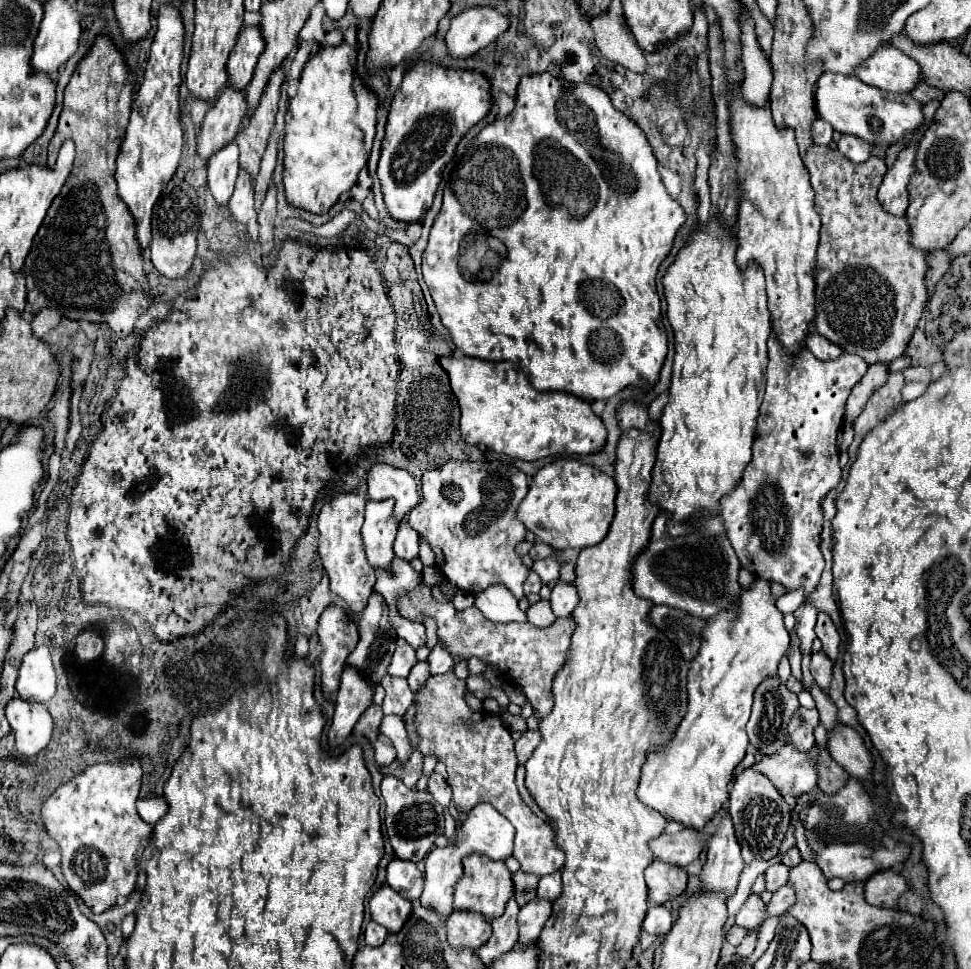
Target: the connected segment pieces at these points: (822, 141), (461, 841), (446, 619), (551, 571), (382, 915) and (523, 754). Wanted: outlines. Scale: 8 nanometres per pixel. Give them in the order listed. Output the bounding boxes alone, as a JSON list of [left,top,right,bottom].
[[813,119,833,145],[421,803,513,917],[399,585,575,719],[533,557,561,583],[369,883,413,931],[515,729,541,765]]

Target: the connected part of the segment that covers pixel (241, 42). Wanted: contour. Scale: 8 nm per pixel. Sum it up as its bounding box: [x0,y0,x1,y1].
[227,25,261,91]

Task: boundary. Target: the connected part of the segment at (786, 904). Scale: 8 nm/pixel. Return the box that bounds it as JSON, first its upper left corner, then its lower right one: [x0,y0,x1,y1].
[767,885,795,915]

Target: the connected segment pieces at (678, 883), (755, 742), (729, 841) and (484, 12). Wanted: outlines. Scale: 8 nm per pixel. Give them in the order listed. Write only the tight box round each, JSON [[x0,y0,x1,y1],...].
[[645,861,687,905],[747,675,799,755],[701,815,745,897],[445,7,509,59]]

